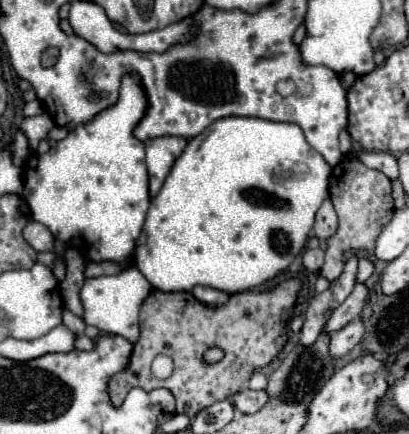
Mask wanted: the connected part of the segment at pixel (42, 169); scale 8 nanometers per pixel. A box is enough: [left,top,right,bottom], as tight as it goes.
[22,76,150,262]

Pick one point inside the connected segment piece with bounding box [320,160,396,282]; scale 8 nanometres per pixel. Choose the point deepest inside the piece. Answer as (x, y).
(362, 197)

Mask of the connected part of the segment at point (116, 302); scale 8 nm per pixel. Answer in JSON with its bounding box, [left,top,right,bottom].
[80,266,152,344]

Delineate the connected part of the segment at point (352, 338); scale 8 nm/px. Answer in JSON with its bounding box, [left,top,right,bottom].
[330,320,364,360]

